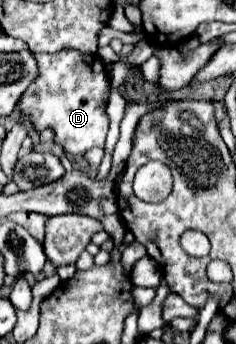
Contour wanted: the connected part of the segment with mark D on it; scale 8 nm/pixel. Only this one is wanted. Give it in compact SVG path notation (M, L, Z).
M69 49L55 55L39 53L35 57L39 77L23 93L19 109L37 127L37 131L51 127L55 131L55 141L71 155L83 155L91 147L103 147L109 129L109 117L103 106L110 97L112 86L107 81L107 71L101 57Z

